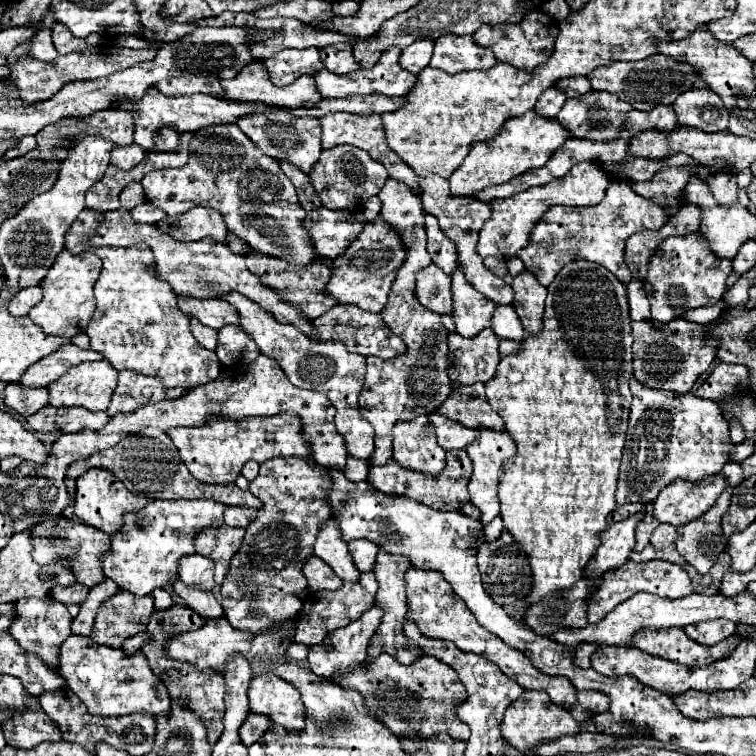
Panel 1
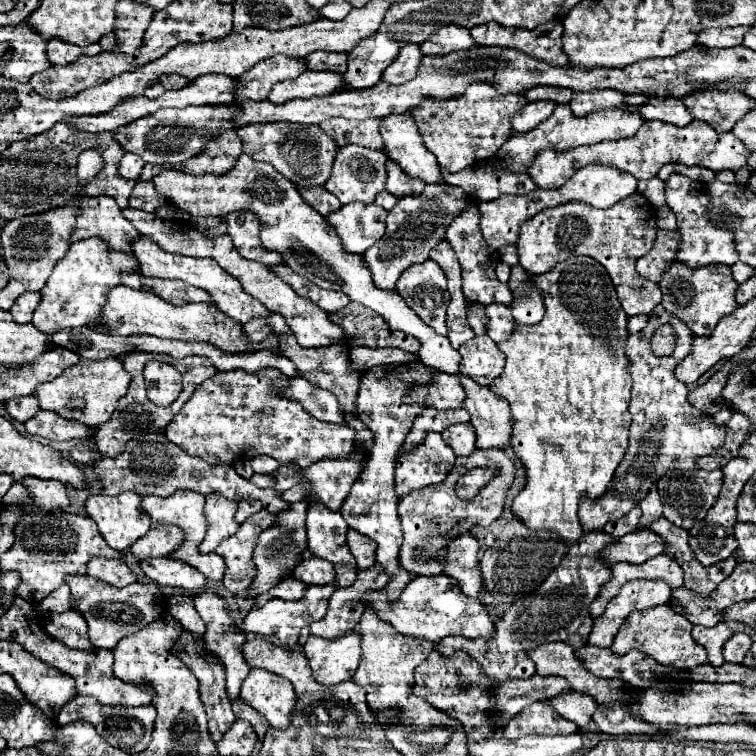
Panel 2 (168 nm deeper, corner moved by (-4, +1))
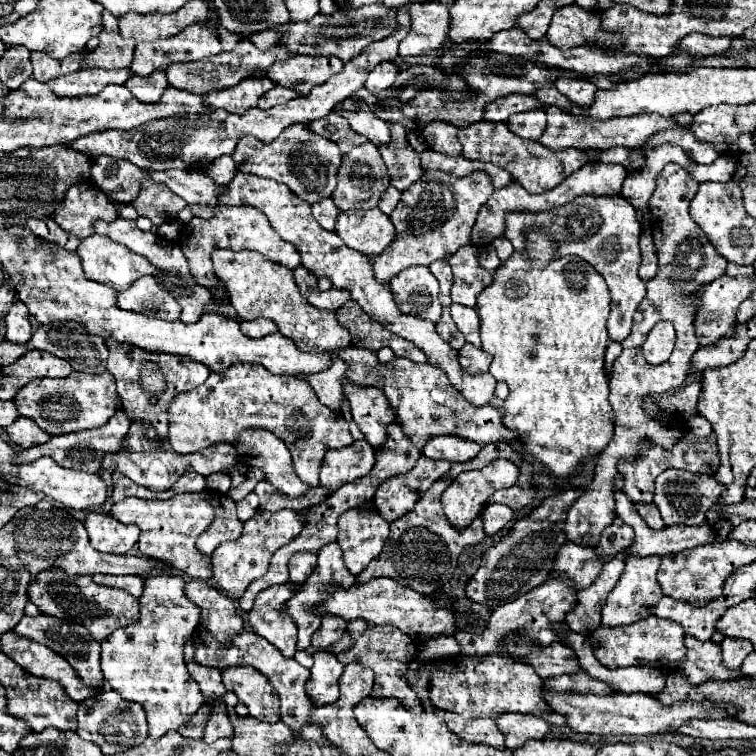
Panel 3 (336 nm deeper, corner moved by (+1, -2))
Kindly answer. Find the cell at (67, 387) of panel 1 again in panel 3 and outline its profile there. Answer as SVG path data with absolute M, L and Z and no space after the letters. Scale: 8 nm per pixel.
M72 371L69 377L63 379L39 379L27 383L15 397L19 413L23 417L31 417L51 435L103 427L117 413L117 401L119 393L115 389L115 377L109 371L101 375Z

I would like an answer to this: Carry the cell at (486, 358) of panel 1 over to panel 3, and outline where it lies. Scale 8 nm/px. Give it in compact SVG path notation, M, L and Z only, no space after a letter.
M465 343L461 347L461 351L459 351L459 363L471 375L487 373L489 371L489 365L491 365L491 355L485 353L483 349L477 349L471 343Z

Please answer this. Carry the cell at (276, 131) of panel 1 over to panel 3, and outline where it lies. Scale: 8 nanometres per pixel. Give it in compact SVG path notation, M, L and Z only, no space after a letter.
M293 123L287 129L283 129L283 133L271 143L257 141L251 135L241 137L231 157L237 165L237 171L253 173L259 177L269 177L279 183L285 183L297 197L301 197L307 203L315 203L323 197L329 197L335 191L337 185L335 175L339 169L341 151L333 141L327 141L311 133L307 125Z

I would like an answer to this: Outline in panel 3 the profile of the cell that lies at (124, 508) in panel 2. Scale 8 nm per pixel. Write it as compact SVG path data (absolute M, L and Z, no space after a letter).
M87 511L85 527L91 539L91 545L103 553L119 553L125 555L133 549L139 539L137 525L123 525L109 513Z

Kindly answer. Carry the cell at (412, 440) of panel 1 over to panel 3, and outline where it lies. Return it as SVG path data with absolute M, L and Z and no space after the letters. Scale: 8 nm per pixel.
M425 455L419 457L417 465L401 475L395 475L383 485L379 485L375 493L375 505L379 515L391 523L399 519L403 513L411 511L415 501L439 479L449 471L449 461L435 461Z

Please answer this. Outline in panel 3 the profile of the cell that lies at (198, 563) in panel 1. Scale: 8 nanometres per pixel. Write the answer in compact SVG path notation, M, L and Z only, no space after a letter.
M209 491L207 493L179 493L165 501L145 501L139 497L127 497L113 505L111 515L115 515L115 519L119 519L121 523L135 523L141 529L137 547L143 557L167 561L175 569L183 571L185 575L193 579L207 581L213 577L211 557L203 555L195 547L195 539L211 525L215 515Z

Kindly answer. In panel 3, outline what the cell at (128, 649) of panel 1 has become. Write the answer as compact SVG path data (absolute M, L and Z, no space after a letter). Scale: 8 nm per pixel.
M179 575L147 577L145 591L139 599L139 623L117 629L101 643L101 669L105 681L123 699L143 705L149 721L149 737L153 737L153 725L165 725L173 731L177 731L179 725L187 725L205 703L199 683L187 673L183 661L183 641L189 639L199 623L199 609L187 601L183 587L185 581Z

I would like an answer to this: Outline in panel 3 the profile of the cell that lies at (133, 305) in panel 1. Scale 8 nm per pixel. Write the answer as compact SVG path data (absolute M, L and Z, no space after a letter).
M79 183L67 191L53 219L63 231L85 239L95 233L95 221L115 221L117 209L101 191L93 187L93 183Z

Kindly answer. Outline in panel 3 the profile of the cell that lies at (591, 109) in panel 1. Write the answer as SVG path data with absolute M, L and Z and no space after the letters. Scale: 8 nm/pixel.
M561 71L561 75L555 81L555 87L559 89L559 93L563 93L573 105L577 107L591 107L591 103L595 101L595 85L591 85L591 81L575 77L575 73L571 71Z

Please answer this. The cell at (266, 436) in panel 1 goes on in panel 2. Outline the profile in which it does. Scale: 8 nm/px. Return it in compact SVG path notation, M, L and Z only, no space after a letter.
M266 368L256 374L248 374L246 370L230 370L230 372L216 372L208 382L196 388L196 394L186 402L186 406L176 414L176 418L168 424L166 438L180 446L184 452L192 456L200 456L208 464L234 464L246 462L256 456L272 456L280 464L296 462L300 468L308 468L310 464L324 460L324 458L338 458L346 456L350 448L354 448L354 428L348 424L328 424L320 422L310 416L300 402L284 398L284 390L288 388L288 376L284 376L276 368Z

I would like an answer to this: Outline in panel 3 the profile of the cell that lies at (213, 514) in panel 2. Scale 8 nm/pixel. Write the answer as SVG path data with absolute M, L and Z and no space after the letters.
M223 497L223 511L217 511L213 523L197 539L197 549L205 555L211 555L217 545L233 541L241 535L243 523L235 515L235 503L229 497Z

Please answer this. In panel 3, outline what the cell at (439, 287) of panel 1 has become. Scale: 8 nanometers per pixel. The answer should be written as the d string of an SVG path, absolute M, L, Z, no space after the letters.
M429 267L403 269L399 277L389 281L397 307L407 313L427 321L437 323L441 319L439 303L439 281L435 281Z

